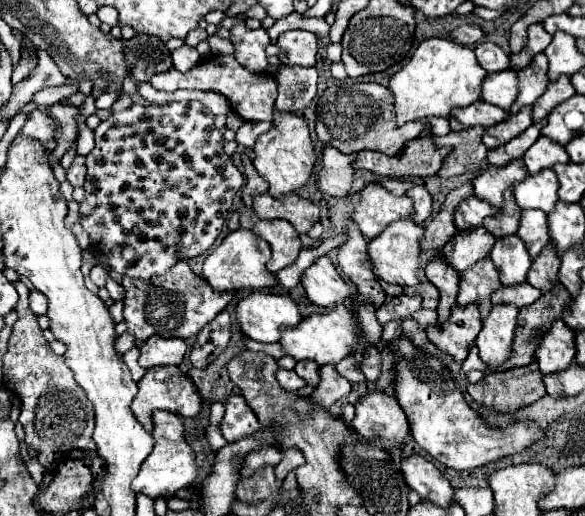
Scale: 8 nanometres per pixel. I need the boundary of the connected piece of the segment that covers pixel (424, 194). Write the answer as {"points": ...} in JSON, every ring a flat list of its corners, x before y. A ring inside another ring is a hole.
{"points":[[415,185,411,191,407,191,407,195,413,199,415,203,415,215,413,221,417,225,421,225,425,219,431,217,431,195,423,185]]}

